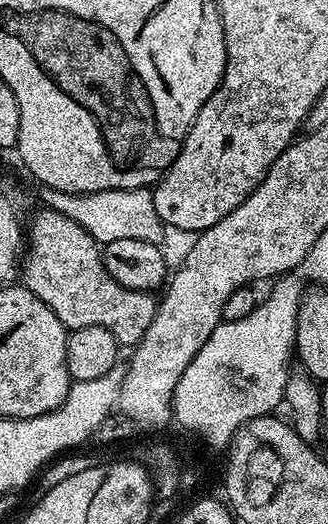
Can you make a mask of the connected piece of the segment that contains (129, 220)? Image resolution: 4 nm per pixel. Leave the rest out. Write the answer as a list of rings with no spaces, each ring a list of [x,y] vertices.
[[[39,185],[37,187],[40,204],[55,210],[56,213],[65,214],[72,221],[82,226],[100,245],[109,244],[121,238],[138,238],[139,241],[161,245],[166,226],[158,218],[154,207],[152,191],[147,188],[119,188],[87,192],[86,195],[70,194],[68,191],[56,190],[53,187]]]

